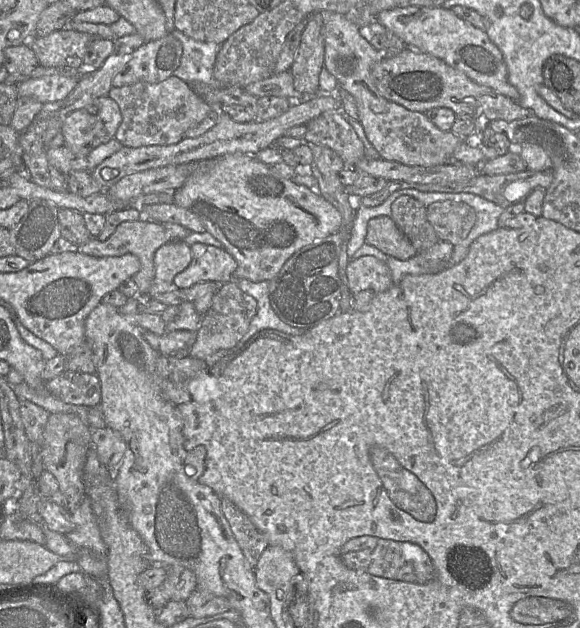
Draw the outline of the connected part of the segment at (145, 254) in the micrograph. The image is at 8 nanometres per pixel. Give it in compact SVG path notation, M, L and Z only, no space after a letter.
M142 217L137 221L126 221L118 225L114 233L105 241L91 238L85 244L79 246L79 251L93 257L115 257L130 253L138 257L140 261L139 271L132 277L138 286L138 293L134 298L119 308L121 314L136 314L140 312L140 305L147 299L147 294L155 276L154 255L159 247L171 242L162 224Z

